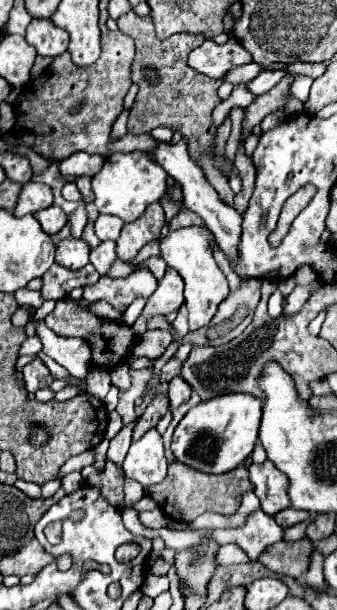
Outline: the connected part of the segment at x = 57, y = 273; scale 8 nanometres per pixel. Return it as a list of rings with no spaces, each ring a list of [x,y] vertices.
[[[91,263],[81,268],[80,271],[72,271],[72,269],[54,265],[46,271],[46,275],[42,279],[44,279],[44,285],[40,289],[42,299],[44,301],[48,301],[48,299],[60,301],[60,299],[66,299],[72,289],[96,283],[96,279],[100,279],[100,274]]]

